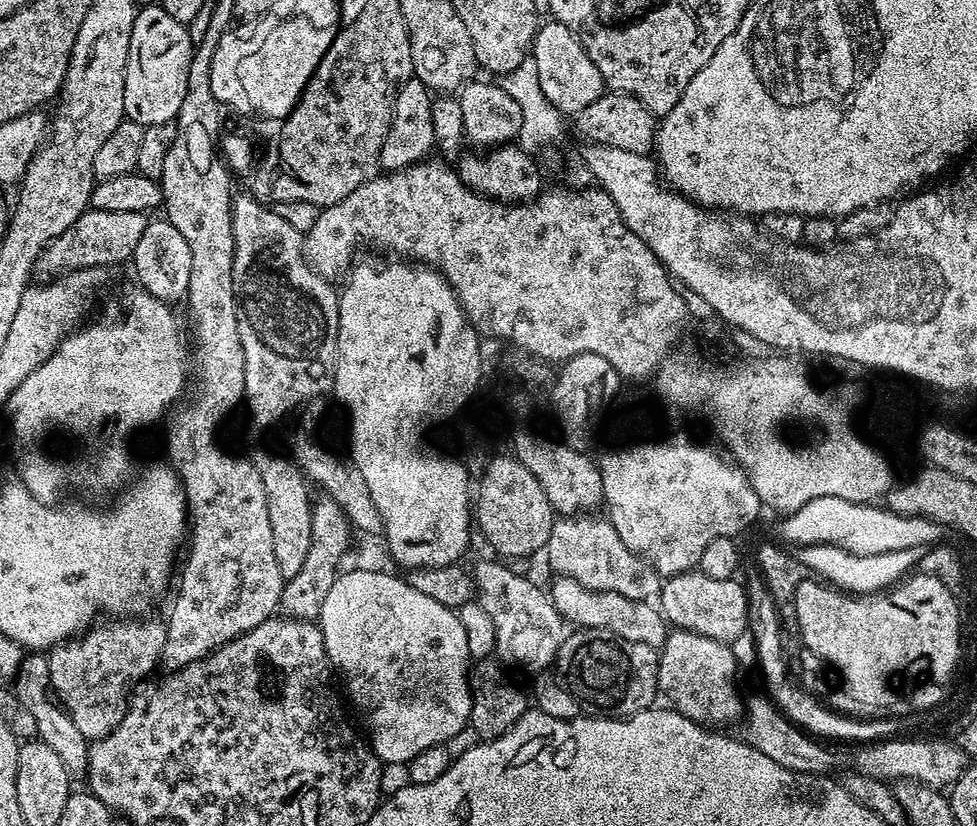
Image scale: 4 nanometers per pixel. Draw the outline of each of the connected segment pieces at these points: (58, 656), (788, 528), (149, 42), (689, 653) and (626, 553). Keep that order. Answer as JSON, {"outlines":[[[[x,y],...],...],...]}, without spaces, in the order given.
{"outlines":[[[[148,618],[105,619],[93,624],[79,638],[57,644],[47,653],[51,689],[89,742],[106,738],[116,729],[133,699],[132,687],[139,680],[147,681],[156,664],[158,668],[161,663],[167,623],[163,619],[144,619]]],[[[834,495],[811,499],[798,511],[789,513],[781,520],[783,521],[778,526],[779,538],[777,537],[781,543],[791,542],[790,546],[794,548],[810,544],[830,544],[858,556],[874,556],[914,546],[930,548],[951,541],[954,536],[952,528],[942,523],[917,516],[898,515],[884,506],[858,504]]],[[[152,2],[149,8],[141,7],[134,18],[134,34],[130,34],[130,58],[126,62],[126,94],[124,95],[124,115],[129,121],[141,126],[149,124],[161,124],[167,120],[175,121],[178,110],[182,106],[182,98],[186,98],[186,78],[190,78],[190,62],[192,61],[192,53],[194,51],[193,44],[190,40],[190,34],[187,27],[182,22],[174,22],[174,18],[170,18],[170,14],[166,14],[166,10],[160,7],[159,3]]],[[[673,629],[659,651],[659,688],[661,695],[668,698],[667,703],[673,711],[705,725],[724,724],[734,721],[742,712],[742,700],[732,680],[736,674],[734,652],[725,641],[706,638],[684,629]]],[[[581,514],[553,519],[546,557],[556,576],[569,576],[583,588],[613,592],[635,600],[659,597],[662,578],[642,556],[636,555],[618,538],[618,530],[600,514]]]]}

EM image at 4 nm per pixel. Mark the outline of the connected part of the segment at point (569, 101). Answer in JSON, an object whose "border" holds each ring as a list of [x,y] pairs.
{"border":[[[549,19],[547,23],[537,27],[530,49],[530,59],[534,66],[538,66],[538,86],[542,86],[542,94],[546,94],[548,101],[561,114],[586,110],[590,102],[603,96],[606,91],[602,74],[598,74],[598,66],[590,62],[590,54],[586,54],[582,42],[569,28],[554,19]]]}

